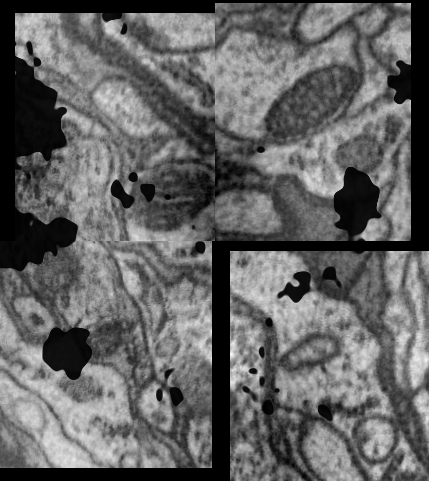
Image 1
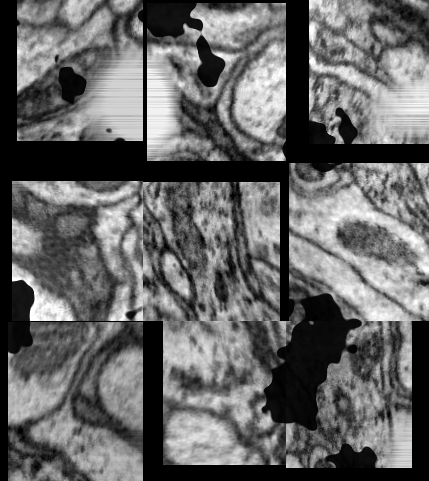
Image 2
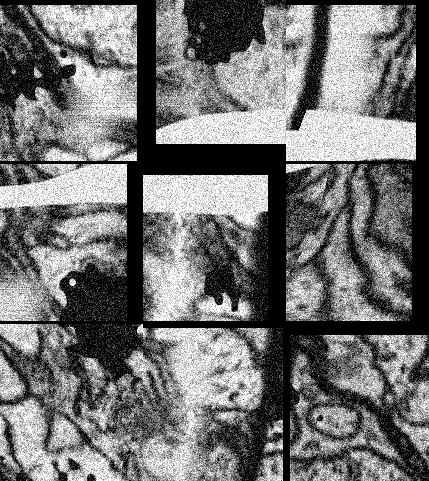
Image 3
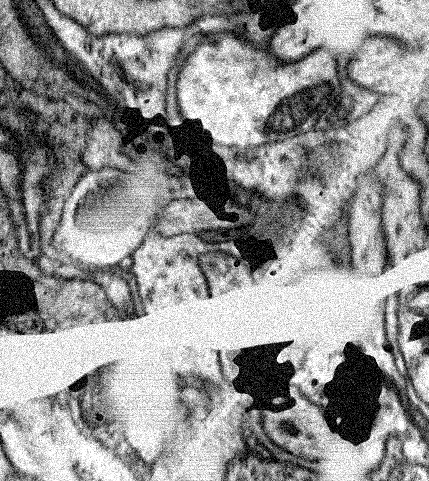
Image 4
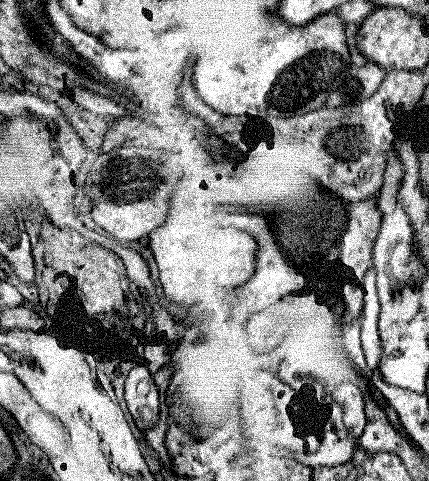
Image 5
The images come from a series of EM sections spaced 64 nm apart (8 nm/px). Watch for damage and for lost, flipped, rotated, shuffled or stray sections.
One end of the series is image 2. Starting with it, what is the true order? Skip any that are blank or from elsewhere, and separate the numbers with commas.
2, 1, 5, 4, 3

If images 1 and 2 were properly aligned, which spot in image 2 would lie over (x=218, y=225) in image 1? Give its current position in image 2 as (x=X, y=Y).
(x=92, y=399)

